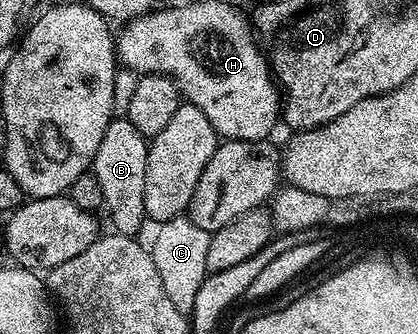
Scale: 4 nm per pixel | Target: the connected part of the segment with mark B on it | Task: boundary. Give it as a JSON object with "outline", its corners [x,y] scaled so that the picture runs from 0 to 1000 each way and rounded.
{"outline":[[[299,350],[268,353],[251,404],[220,476],[215,521],[232,530],[242,554],[246,620],[266,653],[278,695],[323,710],[337,668],[352,656],[347,638],[347,482],[352,479],[354,407],[342,404]]]}

